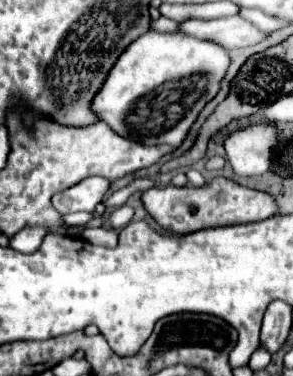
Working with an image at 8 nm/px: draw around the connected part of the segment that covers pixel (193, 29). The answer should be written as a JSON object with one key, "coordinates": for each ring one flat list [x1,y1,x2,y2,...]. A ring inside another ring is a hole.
{"coordinates":[[219,17,211,21,189,19,181,23,179,31,189,33,193,37,215,41,219,45,225,45,225,49,251,47,261,43,267,37,267,33,259,31,255,25,251,25,243,17]]}

